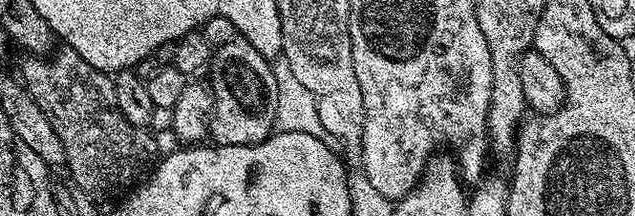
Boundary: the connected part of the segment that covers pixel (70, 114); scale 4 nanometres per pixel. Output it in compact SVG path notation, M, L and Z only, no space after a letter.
M64 46L48 58L41 54L25 57L19 79L31 98L39 102L39 110L47 114L55 134L59 134L72 183L94 198L128 193L154 167L159 156L158 137L149 128L131 126L123 118L115 102L113 76L95 70L73 48Z

